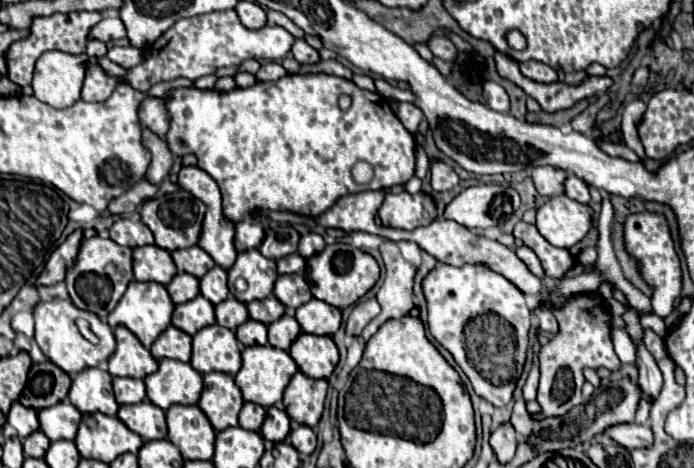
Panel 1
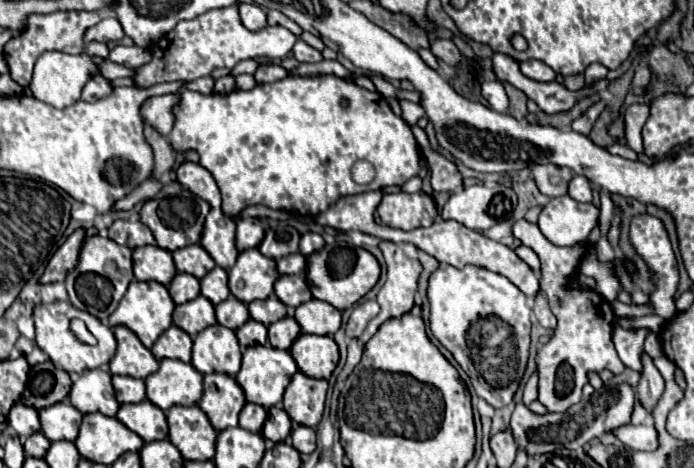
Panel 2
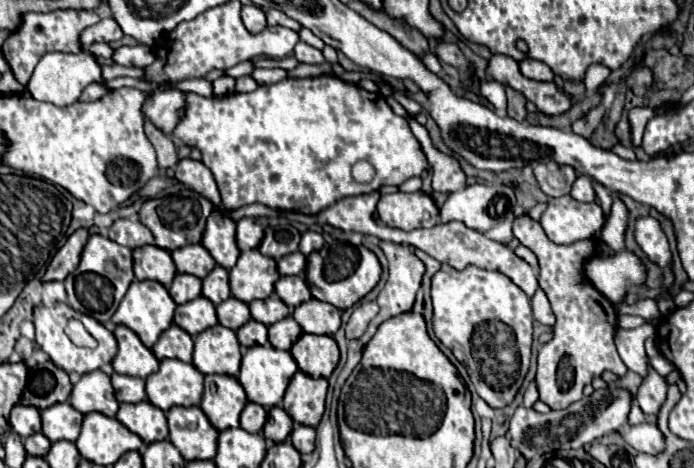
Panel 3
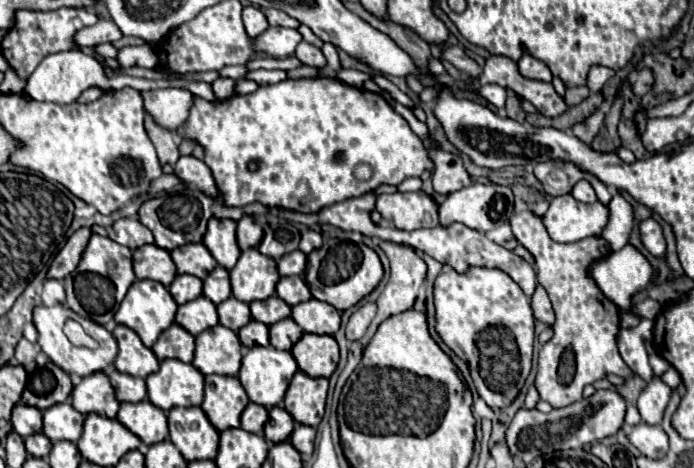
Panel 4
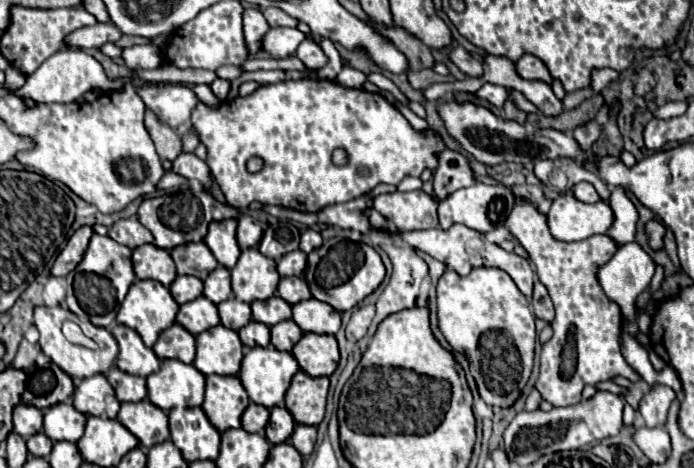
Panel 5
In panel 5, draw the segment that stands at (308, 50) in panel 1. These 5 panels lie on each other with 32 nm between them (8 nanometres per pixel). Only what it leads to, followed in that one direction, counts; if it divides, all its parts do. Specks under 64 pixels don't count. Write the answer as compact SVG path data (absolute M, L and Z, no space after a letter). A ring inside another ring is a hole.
M304 40L304 42L298 46L296 56L298 56L310 70L320 70L320 68L326 66L326 62L328 62L326 54L322 52L322 48L320 48L314 40Z

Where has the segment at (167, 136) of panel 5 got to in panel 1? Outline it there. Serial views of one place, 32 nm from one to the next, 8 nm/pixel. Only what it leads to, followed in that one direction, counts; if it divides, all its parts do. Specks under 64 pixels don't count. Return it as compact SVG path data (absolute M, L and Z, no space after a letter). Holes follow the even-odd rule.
M144 128L144 132L142 132L142 140L144 140L144 146L152 152L152 164L148 168L146 178L152 184L160 184L162 178L170 172L174 156L172 156L172 152L168 148L168 142L164 138L156 136L154 132L148 132L148 128Z

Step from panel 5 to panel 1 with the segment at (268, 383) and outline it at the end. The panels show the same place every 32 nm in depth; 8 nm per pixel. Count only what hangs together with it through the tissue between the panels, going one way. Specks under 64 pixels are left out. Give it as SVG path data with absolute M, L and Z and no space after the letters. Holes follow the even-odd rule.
M248 346L242 352L242 368L236 374L236 384L242 390L246 402L260 404L262 408L278 406L282 402L284 388L288 386L290 378L298 372L296 362L286 350L278 350L272 346Z

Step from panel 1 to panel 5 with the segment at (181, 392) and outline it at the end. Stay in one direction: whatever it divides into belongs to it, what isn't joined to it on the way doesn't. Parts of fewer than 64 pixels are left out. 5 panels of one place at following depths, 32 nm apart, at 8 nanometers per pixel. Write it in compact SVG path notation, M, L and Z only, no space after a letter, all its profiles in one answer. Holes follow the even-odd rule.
M164 360L160 370L148 378L148 398L164 412L172 408L192 408L204 402L204 374L192 364Z

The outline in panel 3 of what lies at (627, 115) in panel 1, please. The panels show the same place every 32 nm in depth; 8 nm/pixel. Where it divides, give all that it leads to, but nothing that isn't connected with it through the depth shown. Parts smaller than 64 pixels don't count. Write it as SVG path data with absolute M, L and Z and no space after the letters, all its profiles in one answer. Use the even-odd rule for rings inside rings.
M632 108L630 110L630 128L632 128L632 140L636 146L642 142L642 132L644 132L646 122L652 116L664 113L665 111L659 108Z

